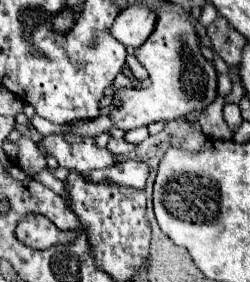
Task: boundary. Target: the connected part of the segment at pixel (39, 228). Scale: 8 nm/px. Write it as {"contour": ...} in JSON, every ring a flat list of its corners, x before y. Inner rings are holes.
{"contour":[[26,214,16,226,16,236,20,242,24,242,30,248,72,244,78,238,74,230,64,230,64,232,60,232,58,228,54,230,54,224,38,214]]}

